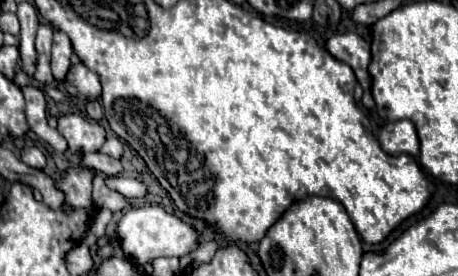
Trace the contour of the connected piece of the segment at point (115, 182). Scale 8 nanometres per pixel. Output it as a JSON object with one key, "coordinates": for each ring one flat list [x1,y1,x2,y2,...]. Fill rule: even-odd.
{"coordinates":[[105,177,105,185,113,191,119,191,125,197,145,197,147,195,145,185,129,177]]}

